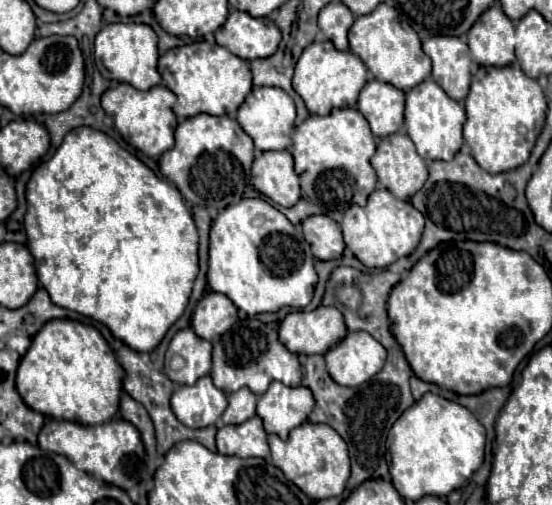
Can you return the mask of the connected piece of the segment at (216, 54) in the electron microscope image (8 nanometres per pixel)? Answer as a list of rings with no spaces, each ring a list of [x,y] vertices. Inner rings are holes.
[[[194,42],[168,50],[158,60],[158,72],[164,84],[176,94],[174,114],[178,118],[196,116],[198,112],[222,116],[238,110],[242,100],[252,90],[252,74],[246,60],[234,56],[228,48],[208,42]]]

